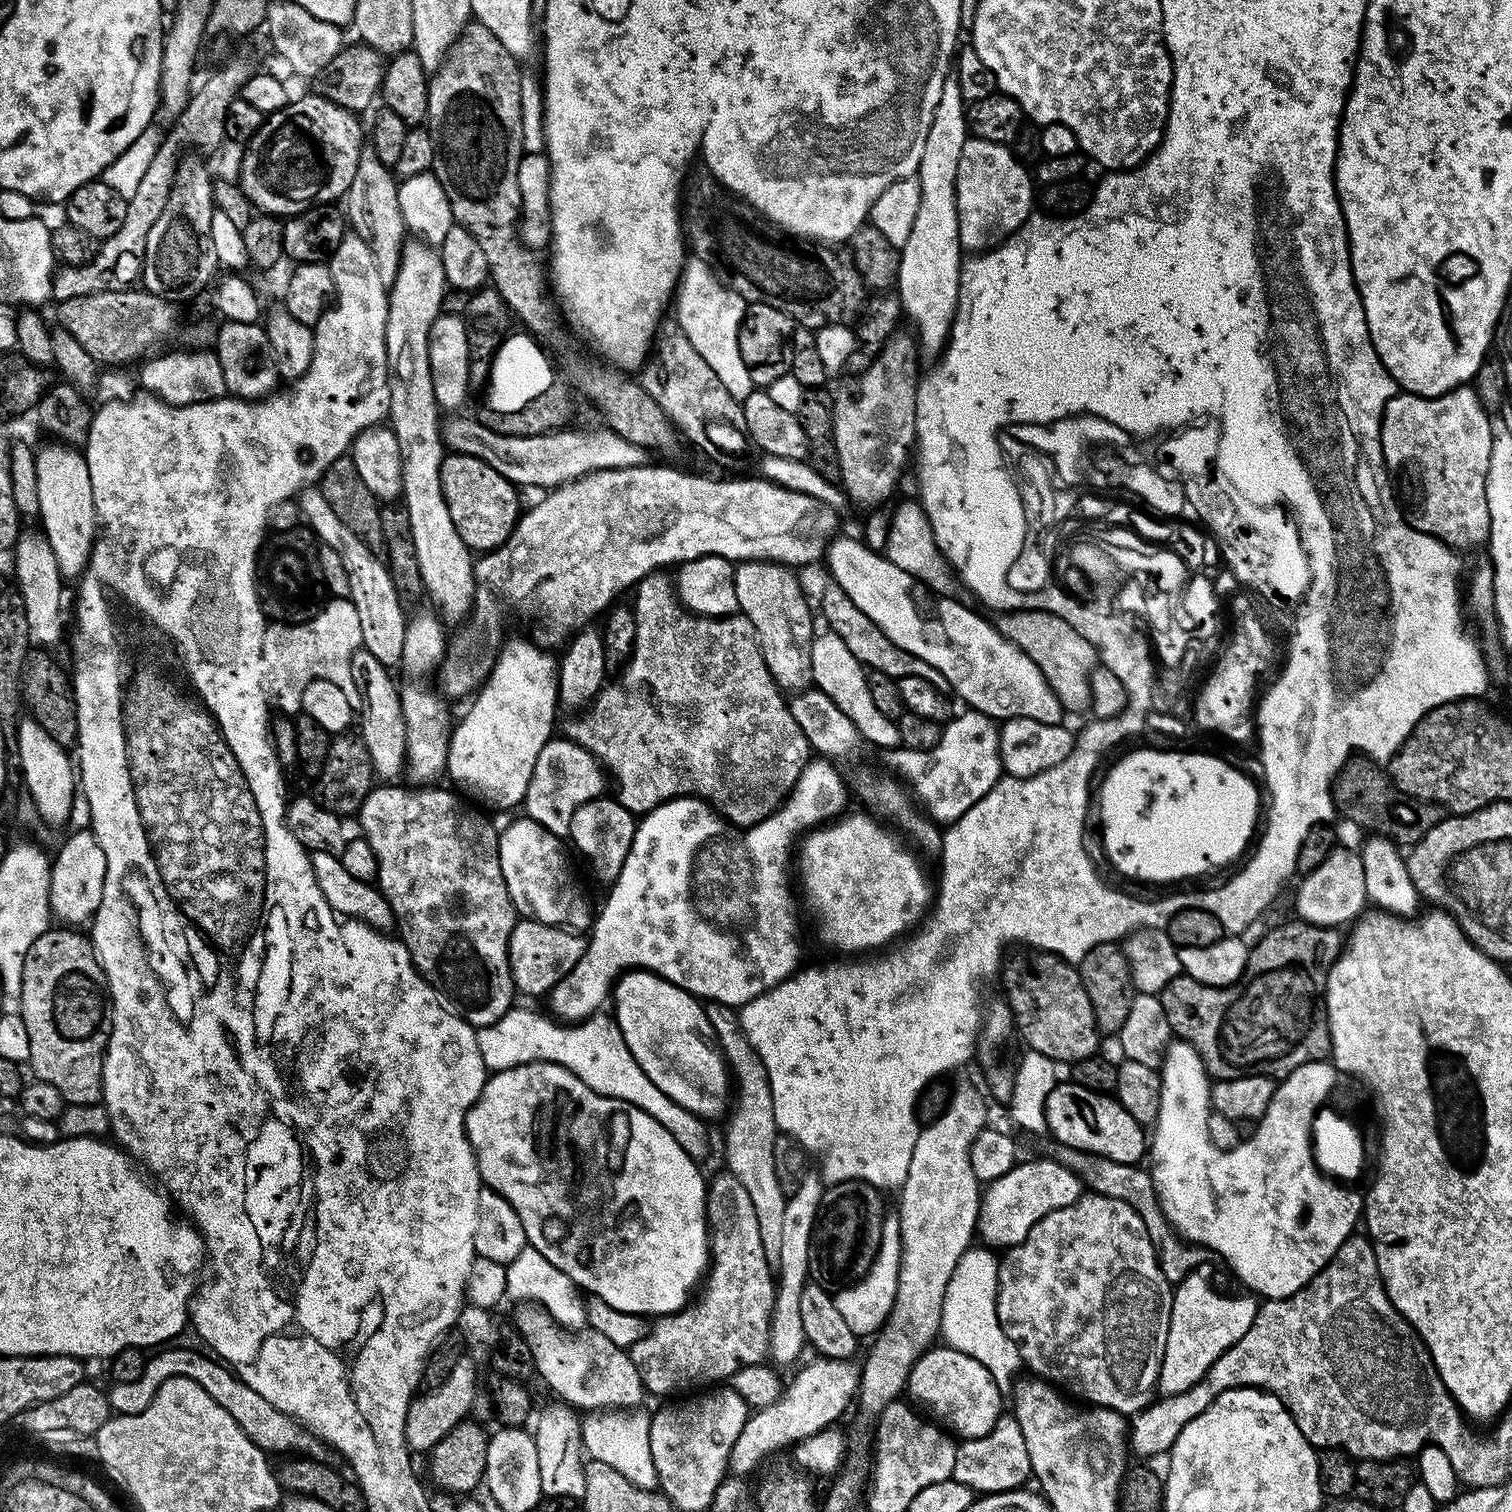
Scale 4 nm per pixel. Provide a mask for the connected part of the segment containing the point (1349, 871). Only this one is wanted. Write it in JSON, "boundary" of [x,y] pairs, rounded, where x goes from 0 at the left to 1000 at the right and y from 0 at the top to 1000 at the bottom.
{"boundary":[[[884,560],[870,575],[862,579],[856,599],[859,608],[870,612],[887,613],[896,609],[903,601],[903,578],[899,564]]]}

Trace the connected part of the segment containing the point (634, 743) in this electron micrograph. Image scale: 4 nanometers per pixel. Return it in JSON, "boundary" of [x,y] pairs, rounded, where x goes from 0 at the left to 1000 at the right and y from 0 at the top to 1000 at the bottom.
{"boundary":[[[432,378],[429,379],[429,381],[425,382],[419,389],[419,392],[421,392],[421,401],[419,400],[420,405],[420,412],[419,417],[421,419],[421,423],[419,425],[418,434],[416,435],[414,440],[412,441],[412,444],[407,448],[404,451],[400,452],[398,455],[394,458],[394,462],[388,466],[388,470],[384,470],[384,474],[382,476],[378,476],[376,479],[374,480],[372,486],[375,489],[380,490],[382,493],[385,493],[389,497],[392,500],[394,501],[397,503],[397,506],[408,516],[407,524],[406,524],[407,528],[409,529],[411,533],[414,533],[414,536],[417,536],[419,538],[425,538],[427,537],[432,537],[436,532],[439,532],[442,529],[446,529],[448,528],[462,528],[469,532],[472,533],[473,536],[476,538],[478,542],[481,542],[482,545],[493,548],[498,548],[499,545],[503,545],[506,542],[507,540],[510,540],[517,532],[519,531],[520,527],[523,524],[524,521],[528,517],[528,515],[530,512],[530,509],[534,506],[536,502],[536,494],[533,486],[530,484],[530,481],[528,480],[528,478],[525,476],[525,474],[522,468],[522,464],[520,462],[519,458],[517,457],[515,452],[514,452],[513,449],[509,446],[509,443],[507,440],[507,438],[504,435],[504,430],[501,427],[500,424],[500,420],[499,419],[499,414],[493,409],[493,408],[485,406],[483,407],[462,407],[454,403],[453,403],[448,399],[448,395],[446,388],[446,384],[444,380],[440,380],[438,378]]]}

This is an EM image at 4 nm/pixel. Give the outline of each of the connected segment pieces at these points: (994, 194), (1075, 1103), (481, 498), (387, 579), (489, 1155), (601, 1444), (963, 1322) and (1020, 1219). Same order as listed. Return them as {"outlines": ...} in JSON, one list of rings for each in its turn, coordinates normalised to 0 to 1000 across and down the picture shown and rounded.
{"outlines":[[[[642,91],[635,99],[632,116],[632,144],[635,163],[638,167],[647,168],[658,164],[676,150],[683,142],[683,117],[672,106],[665,95]]],[[[699,716],[692,726],[692,742],[695,753],[718,762],[723,765],[731,765],[732,767],[753,771],[758,765],[758,749],[735,724],[718,721],[708,716]]],[[[304,300],[294,301],[291,307],[291,321],[295,337],[298,337],[298,345],[300,345],[300,351],[303,351],[306,358],[308,358],[313,366],[323,366],[335,358],[345,339],[345,334],[341,329],[342,321],[329,313],[327,308]]],[[[204,321],[199,323],[197,333],[202,345],[205,347],[204,350],[213,360],[214,358],[218,362],[216,363],[222,367],[228,375],[229,382],[231,383],[231,387],[230,396],[234,400],[239,415],[239,427],[245,430],[247,435],[253,438],[255,441],[259,442],[261,439],[264,440],[267,435],[270,410],[266,405],[265,399],[266,396],[260,387],[256,374],[233,351],[227,347],[215,328],[212,327],[211,322]]],[[[354,701],[323,711],[320,715],[320,720],[315,726],[315,731],[308,738],[307,749],[310,751],[315,764],[318,781],[329,790],[332,790],[333,796],[340,798],[343,806],[345,806],[345,813],[348,813],[351,825],[356,827],[356,829],[358,829],[361,835],[366,835],[366,837],[369,837],[369,840],[372,840],[372,843],[374,843],[374,845],[380,848],[381,851],[389,857],[395,857],[407,866],[427,872],[444,870],[450,867],[458,859],[461,854],[460,849],[466,846],[467,839],[470,836],[467,778],[463,776],[464,771],[458,767],[440,745],[437,744],[427,734],[413,728],[397,725],[371,704]]],[[[399,933],[396,935],[390,936],[384,941],[386,960],[391,965],[401,967],[409,975],[411,975],[419,983],[429,985],[435,983],[434,968],[430,962],[430,943],[429,935],[425,933],[418,933],[413,935],[410,933]]],[[[641,824],[638,827],[626,851],[622,867],[621,883],[623,886],[624,884],[624,888],[626,891],[634,893],[636,896],[642,896],[642,898],[647,898],[647,901],[649,901],[649,903],[655,906],[662,921],[667,922],[670,920],[671,913],[673,912],[672,907],[675,907],[676,900],[674,893],[671,890],[671,888],[668,888],[668,885],[660,874],[659,851],[661,833],[655,825],[646,825]]],[[[692,765],[689,767],[675,768],[665,776],[655,782],[649,790],[646,814],[653,823],[667,825],[675,823],[679,816],[692,803],[709,797],[716,790],[715,778],[704,770]]]]}

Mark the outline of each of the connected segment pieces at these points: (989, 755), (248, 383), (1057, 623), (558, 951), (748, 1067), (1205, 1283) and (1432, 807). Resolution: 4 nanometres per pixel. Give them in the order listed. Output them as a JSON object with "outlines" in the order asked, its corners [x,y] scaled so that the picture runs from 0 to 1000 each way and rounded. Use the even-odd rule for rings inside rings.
{"outlines":[[[[638,470],[633,476],[628,476],[622,485],[622,492],[618,493],[618,496],[608,497],[596,493],[589,500],[592,510],[600,517],[611,537],[619,544],[629,544],[639,538],[663,513],[659,477],[645,470]]],[[[148,212],[146,217],[142,220],[142,232],[144,239],[147,239],[147,250],[149,250],[149,260],[151,263],[160,265],[171,265],[183,259],[184,248],[183,246],[182,235],[179,229],[179,224],[174,214],[156,213]]],[[[675,403],[673,405],[662,405],[658,408],[658,414],[687,443],[689,443],[689,448],[697,456],[700,464],[704,472],[720,470],[722,464],[721,448],[722,444],[726,440],[725,429],[708,411],[700,409],[689,403]]],[[[353,607],[342,608],[336,621],[336,636],[342,657],[362,659],[366,651],[372,649],[372,647],[374,647],[374,644],[382,639],[382,634],[385,634],[387,629],[388,622],[383,616],[371,612],[360,611]]],[[[468,662],[466,669],[473,682],[474,690],[485,714],[485,731],[480,746],[479,771],[488,779],[488,782],[493,785],[493,790],[496,790],[499,803],[501,804],[505,829],[507,829],[508,835],[512,837],[516,833],[515,827],[517,827],[518,804],[521,791],[517,788],[513,775],[512,762],[516,748],[512,739],[511,722],[509,721],[509,712],[503,698],[495,691],[495,688],[490,681],[486,667],[474,662]]],[[[794,843],[784,845],[777,850],[775,856],[774,882],[771,882],[771,893],[767,904],[766,921],[768,924],[778,923],[782,919],[787,919],[827,880],[831,871],[832,860],[830,856],[812,857],[802,852],[802,849]]],[[[901,499],[895,499],[886,507],[880,523],[880,528],[884,531],[884,536],[887,540],[889,539],[890,542],[905,548],[905,551],[919,554],[926,560],[937,558],[954,541],[953,532],[928,526],[918,515],[917,510]]]]}

